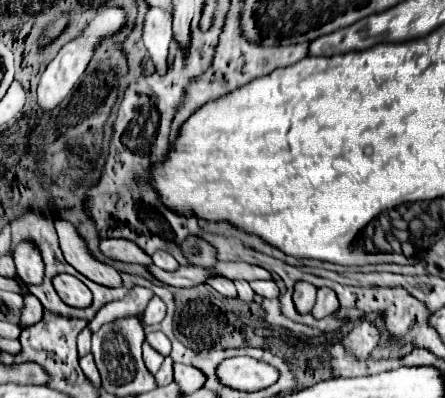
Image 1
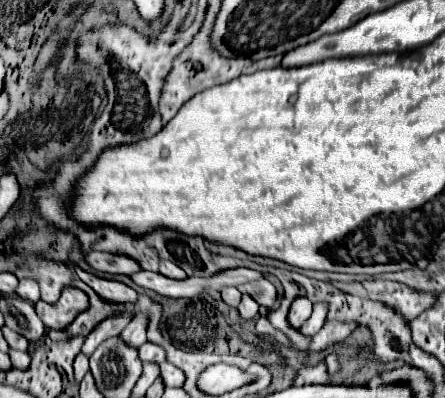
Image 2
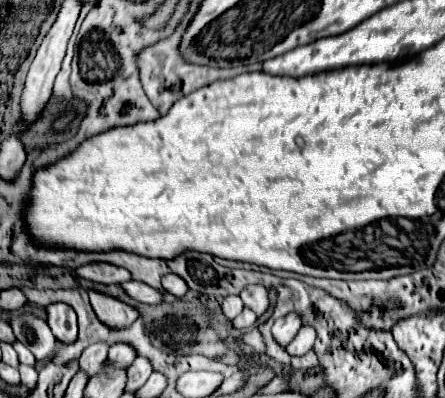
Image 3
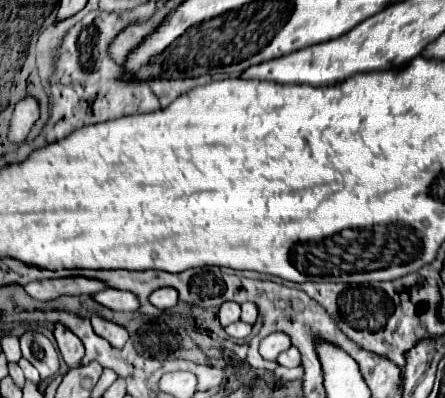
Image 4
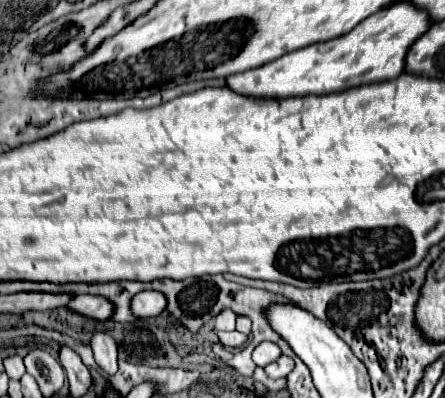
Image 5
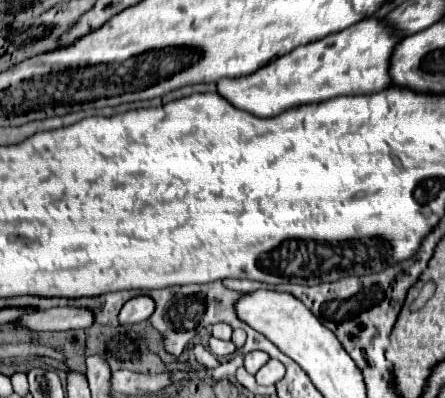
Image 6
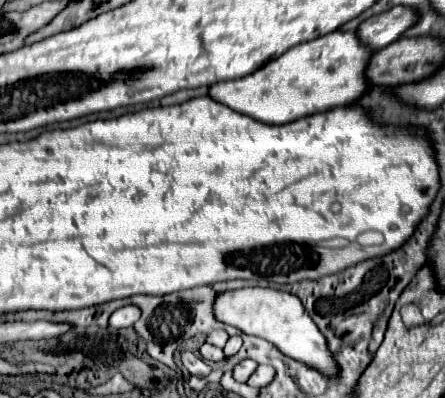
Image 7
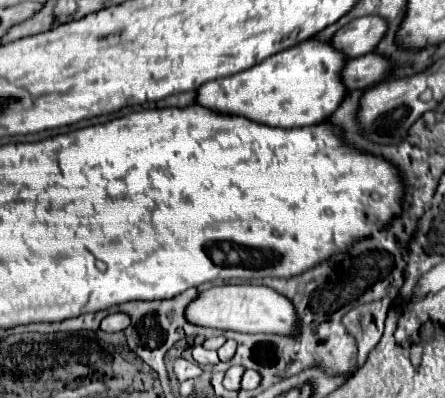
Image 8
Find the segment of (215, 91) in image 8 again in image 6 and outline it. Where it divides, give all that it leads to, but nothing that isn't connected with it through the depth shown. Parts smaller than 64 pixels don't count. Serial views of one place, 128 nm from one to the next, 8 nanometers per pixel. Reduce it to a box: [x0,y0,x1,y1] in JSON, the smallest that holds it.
[218,18,400,118]

